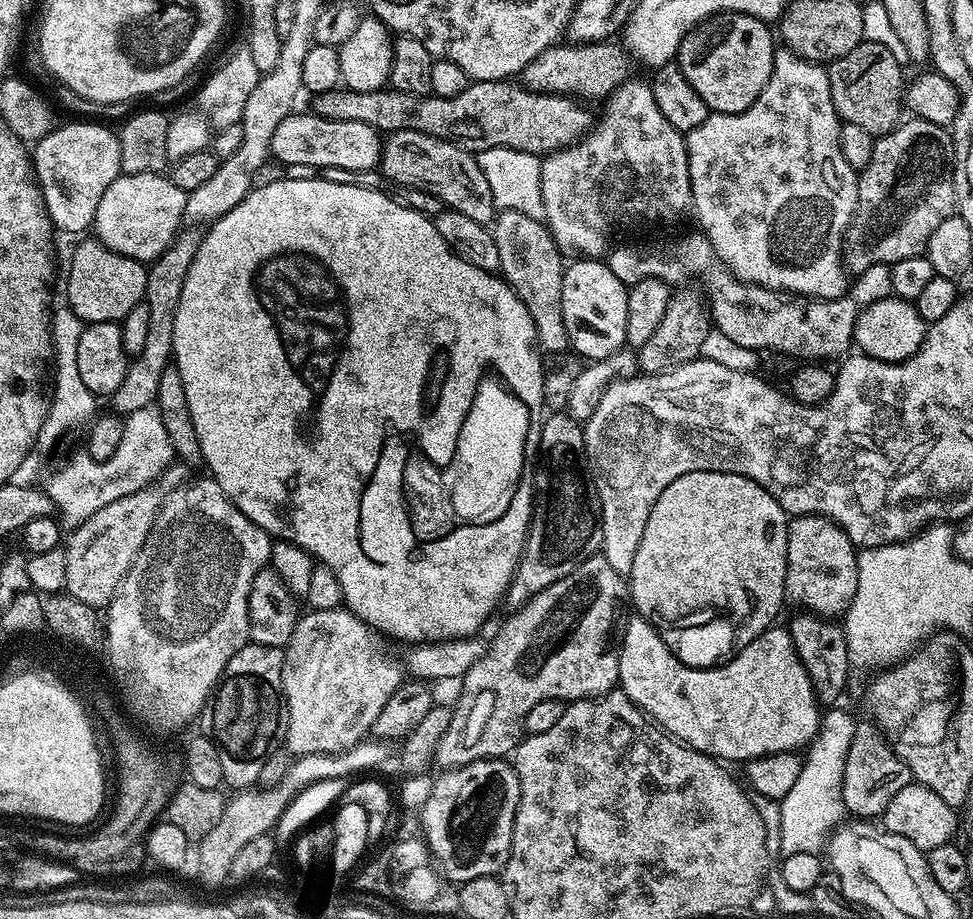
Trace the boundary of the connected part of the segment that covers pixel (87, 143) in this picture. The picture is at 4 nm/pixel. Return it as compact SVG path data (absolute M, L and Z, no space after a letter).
M61 123L46 138L35 141L31 153L36 170L36 183L40 185L46 210L52 219L53 229L64 232L84 232L92 228L92 219L96 217L98 202L106 194L106 186L122 174L120 171L120 137L115 131L103 128L100 124L64 124Z

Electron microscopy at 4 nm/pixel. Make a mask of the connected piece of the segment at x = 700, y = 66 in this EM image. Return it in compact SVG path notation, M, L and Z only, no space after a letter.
M744 12L738 13L721 13L714 17L709 17L704 21L703 24L697 25L696 28L692 29L687 35L684 36L682 43L679 46L677 52L676 63L682 70L682 74L685 75L686 80L690 82L690 86L697 90L698 94L701 95L702 100L706 102L709 111L718 113L741 113L742 110L746 110L754 102L754 98L758 98L758 94L762 94L762 86L766 86L766 82L770 78L772 73L772 54L774 51L774 45L772 45L772 36L774 40L774 32L772 32L765 21L754 18L753 16L748 16Z

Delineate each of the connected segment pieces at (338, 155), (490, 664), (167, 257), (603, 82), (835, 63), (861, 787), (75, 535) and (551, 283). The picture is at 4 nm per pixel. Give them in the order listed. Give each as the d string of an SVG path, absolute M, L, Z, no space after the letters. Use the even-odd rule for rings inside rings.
M308 110L300 111L293 111L292 115L278 122L274 138L270 138L271 159L278 160L285 166L297 164L300 168L313 170L345 168L371 172L379 165L382 136L375 128L366 126L366 122L327 120Z
M597 554L591 556L588 560L584 560L580 563L580 565L575 568L570 574L566 574L566 578L558 578L558 582L554 582L550 586L546 586L546 590L542 590L538 594L534 594L526 603L519 605L515 609L516 612L513 616L508 616L504 620L504 625L501 626L500 629L496 632L496 637L487 645L484 656L478 658L476 662L472 666L470 666L469 670L462 677L462 685L460 688L460 697L457 698L456 704L454 703L454 707L452 708L452 721L450 722L450 726L447 727L445 734L442 735L441 741L438 742L438 748L435 756L435 763L439 765L441 769L447 770L449 768L461 768L463 764L469 764L470 762L474 762L475 760L490 760L493 758L504 758L509 754L515 753L517 744L520 743L522 739L522 725L524 723L524 719L526 718L526 714L530 714L530 709L536 705L536 703L540 700L562 700L565 702L571 702L574 700L587 700L589 698L595 698L598 696L604 696L607 692L613 691L617 687L619 678L620 678L620 637L622 635L622 625L625 623L626 615L624 616L624 604L626 608L626 601L630 596L630 584L625 577L620 576L618 574L618 570L614 570L614 566L610 566L610 562L606 562L606 558L603 554Z
M185 231L179 238L173 240L162 255L151 261L148 268L144 300L150 306L150 334L146 338L146 346L129 363L126 378L122 378L122 386L118 386L118 390L110 397L110 403L117 408L113 409L121 417L128 417L136 410L154 404L158 394L158 382L162 379L162 370L169 367L170 361L173 359L174 318L178 310L178 302L182 298L184 279L189 266L194 262L194 254L198 254L198 246L202 239L199 231L188 231L192 232L186 233L187 231Z
M560 42L542 50L538 58L534 58L525 66L522 84L532 92L545 92L547 96L570 96L580 102L589 102L588 100L600 102L611 96L615 88L629 79L628 64L630 65L630 57L627 51L616 42L598 44Z
M864 40L858 46L854 46L850 54L831 61L827 65L827 70L830 78L830 98L843 123L862 126L862 130L870 130L870 134L877 138L894 131L897 124L901 123L900 111L903 113L906 108L905 69L898 62L894 62L894 54L890 54L886 46L878 46L878 42Z
M857 723L850 750L846 754L846 770L842 784L842 796L845 809L856 816L883 817L890 798L898 794L906 785L913 783L912 772L902 762L895 747L886 739L884 733L875 723Z
M173 462L151 487L103 506L72 530L63 545L66 554L66 592L97 610L107 606L126 570L130 570L142 542L146 542L146 534L150 534L156 512L164 505L168 495L189 479L188 475L190 472L185 465Z
M503 209L497 211L491 229L494 242L498 242L499 275L507 280L518 298L522 298L526 310L530 310L539 347L545 353L569 351L568 331L562 318L562 278L566 260L548 232L547 224L543 219L528 217L518 210Z

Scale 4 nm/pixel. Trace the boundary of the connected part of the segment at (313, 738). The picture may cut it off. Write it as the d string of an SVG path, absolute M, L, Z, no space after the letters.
M341 606L334 610L308 610L305 613L305 616L303 613L297 619L294 634L290 634L283 647L282 686L286 705L286 727L282 732L282 740L288 743L287 751L293 757L312 754L333 756L350 750L371 733L372 723L381 713L382 706L400 688L402 668L395 659L392 661L384 657L383 650L376 645L377 637L373 629L347 608Z

